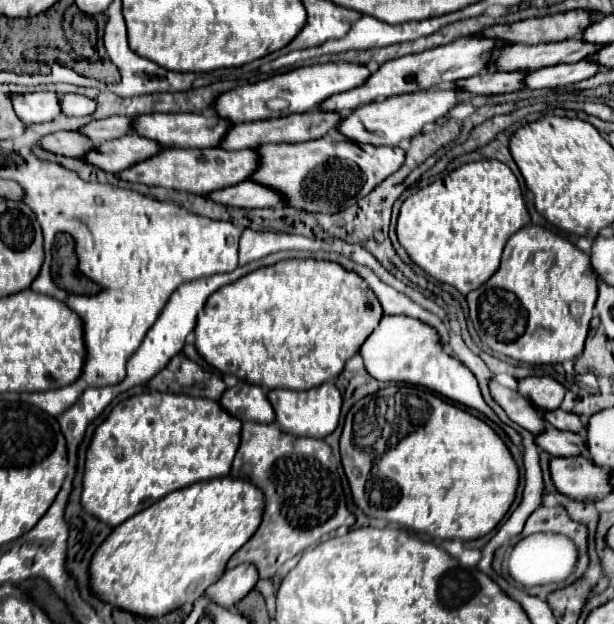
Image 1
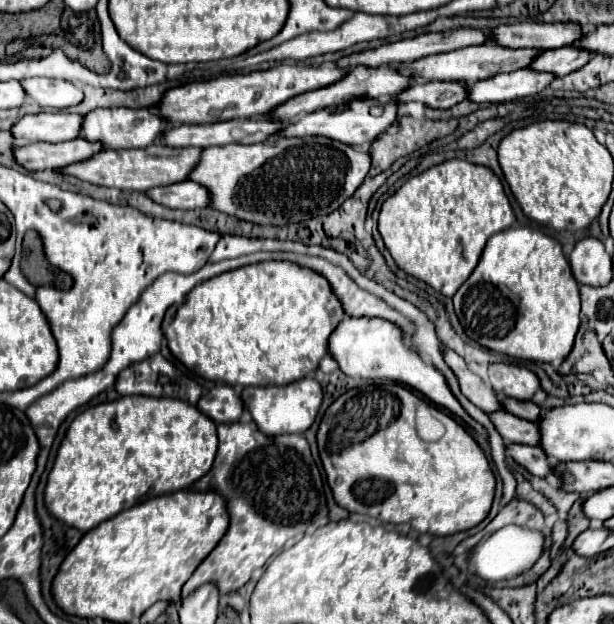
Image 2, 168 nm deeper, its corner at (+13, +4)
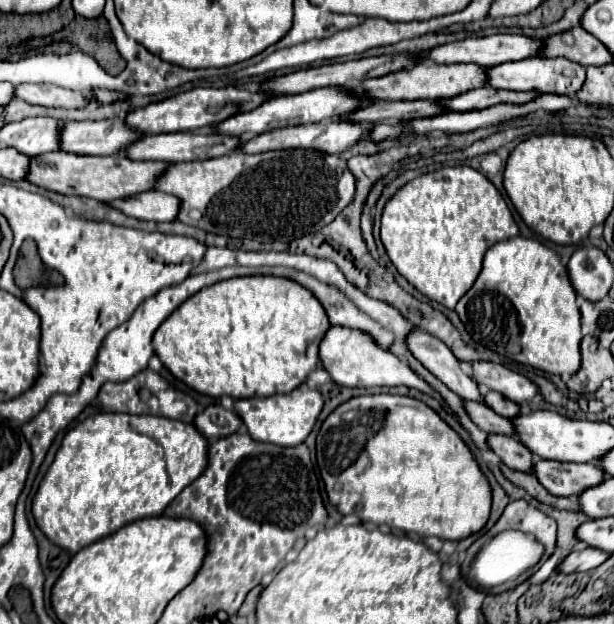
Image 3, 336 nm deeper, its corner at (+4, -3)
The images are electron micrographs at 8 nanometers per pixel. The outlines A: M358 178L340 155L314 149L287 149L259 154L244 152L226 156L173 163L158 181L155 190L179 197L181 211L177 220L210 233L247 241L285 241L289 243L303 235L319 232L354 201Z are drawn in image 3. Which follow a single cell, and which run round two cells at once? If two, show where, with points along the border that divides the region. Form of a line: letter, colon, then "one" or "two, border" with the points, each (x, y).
A: one

